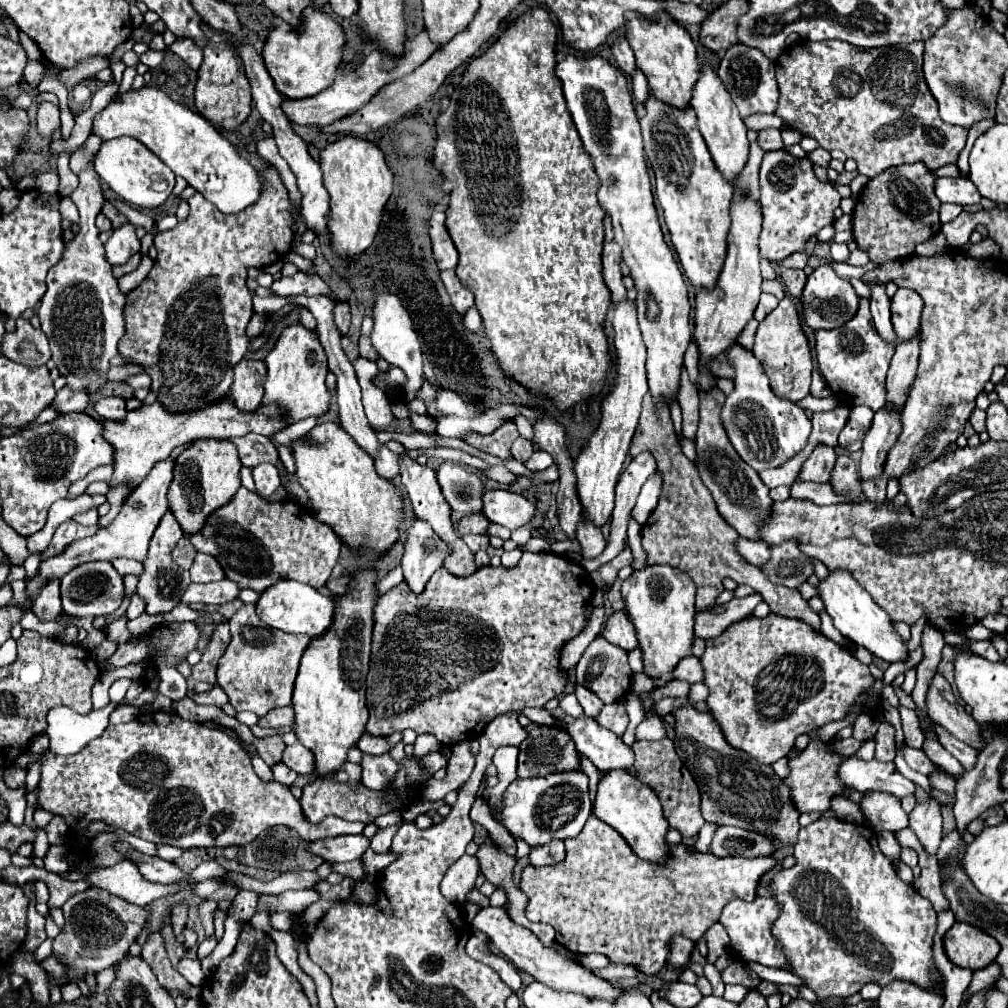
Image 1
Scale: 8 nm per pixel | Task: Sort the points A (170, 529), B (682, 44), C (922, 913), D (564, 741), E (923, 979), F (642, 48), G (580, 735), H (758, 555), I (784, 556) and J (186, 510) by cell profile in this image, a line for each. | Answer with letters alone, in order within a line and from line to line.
A
B F
C E
D
G
H
I
J

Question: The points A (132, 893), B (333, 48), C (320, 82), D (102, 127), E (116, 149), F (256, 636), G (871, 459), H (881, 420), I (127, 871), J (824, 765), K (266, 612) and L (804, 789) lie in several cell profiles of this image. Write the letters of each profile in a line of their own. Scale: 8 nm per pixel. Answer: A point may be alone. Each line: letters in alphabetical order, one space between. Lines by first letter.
A I
B C
D
E
F
G H
J L
K

